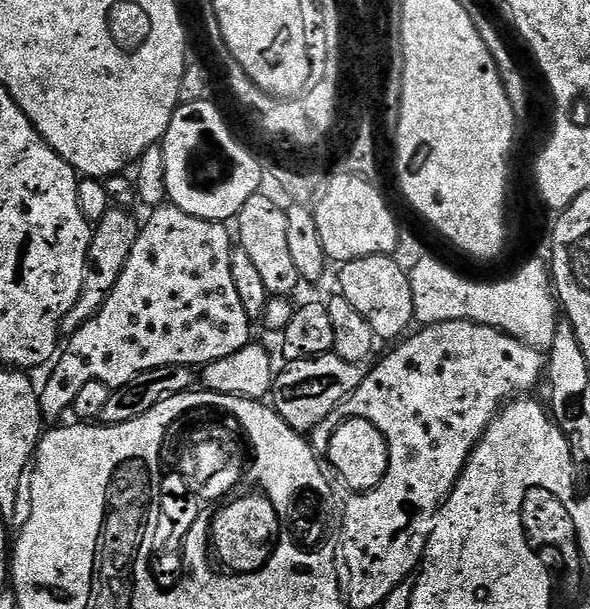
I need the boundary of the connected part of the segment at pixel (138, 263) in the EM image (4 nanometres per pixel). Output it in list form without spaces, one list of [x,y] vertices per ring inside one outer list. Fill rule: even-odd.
[[[169,203],[157,206],[151,213],[139,228],[136,247],[132,247],[132,255],[128,255],[128,263],[102,310],[69,334],[70,342],[65,342],[46,386],[41,386],[38,402],[43,418],[58,417],[65,409],[67,412],[87,383],[99,381],[115,390],[141,373],[169,365],[201,367],[216,359],[228,359],[228,355],[236,355],[236,351],[251,344],[252,319],[240,304],[236,283],[232,283],[231,230],[229,233],[221,221],[196,219]]]

